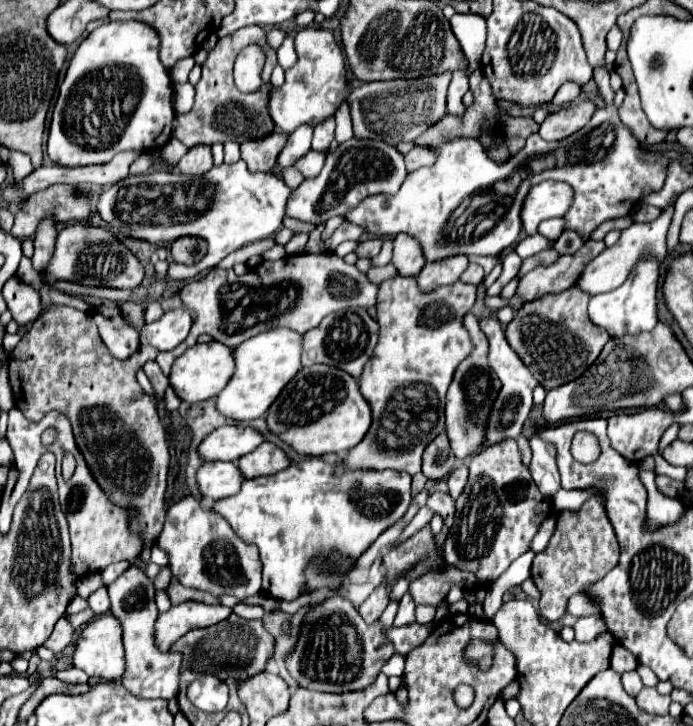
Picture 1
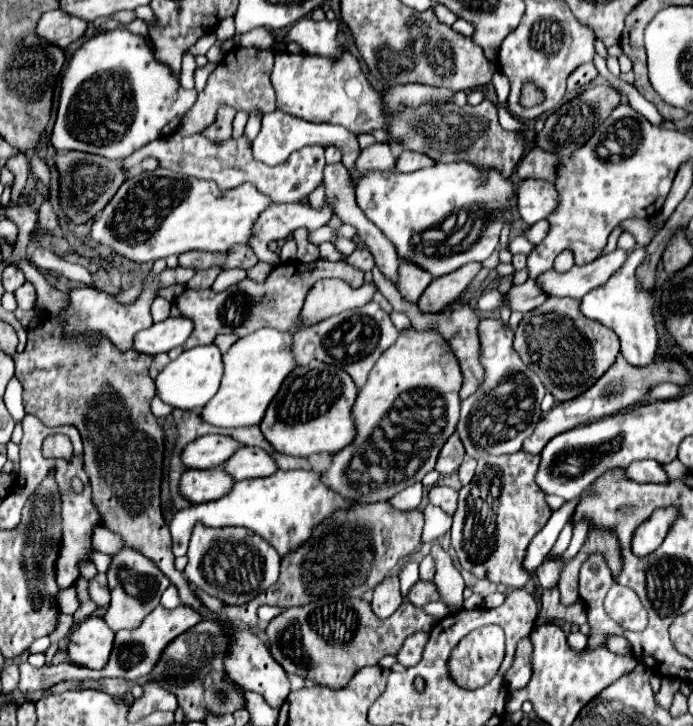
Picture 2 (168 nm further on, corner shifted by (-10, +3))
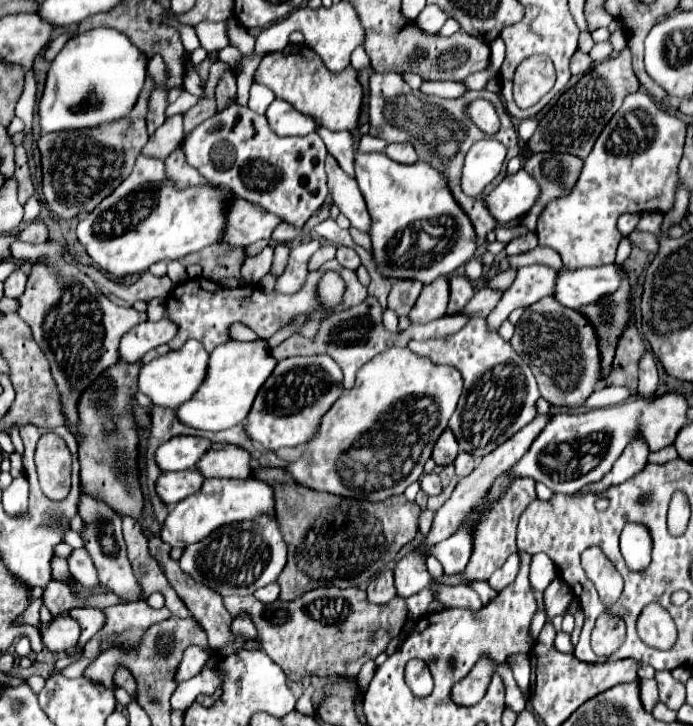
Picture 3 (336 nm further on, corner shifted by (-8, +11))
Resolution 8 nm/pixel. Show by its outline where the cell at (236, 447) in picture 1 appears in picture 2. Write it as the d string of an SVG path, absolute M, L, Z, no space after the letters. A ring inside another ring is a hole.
M208 434L204 438L198 438L198 440L190 442L182 450L180 460L182 460L184 468L210 470L210 468L222 466L224 460L228 460L228 456L232 456L232 452L236 452L236 448L240 448L240 446L242 444L236 442L234 438Z

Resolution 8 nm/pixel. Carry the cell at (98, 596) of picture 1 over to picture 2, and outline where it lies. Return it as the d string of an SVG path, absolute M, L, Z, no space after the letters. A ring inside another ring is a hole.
M98 572L98 574L88 582L88 592L90 592L90 598L94 600L96 606L108 606L110 590L108 590L108 582L106 582L106 574Z

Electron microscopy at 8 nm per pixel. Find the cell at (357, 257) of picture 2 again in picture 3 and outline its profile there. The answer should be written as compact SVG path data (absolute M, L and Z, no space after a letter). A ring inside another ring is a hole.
M340 246L340 248L338 248L336 260L338 260L344 268L350 268L350 270L356 270L356 268L360 266L360 256L356 254L356 250L346 248L346 246Z

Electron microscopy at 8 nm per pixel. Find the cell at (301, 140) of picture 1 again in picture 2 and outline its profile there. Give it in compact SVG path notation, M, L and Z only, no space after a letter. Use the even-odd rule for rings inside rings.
M202 132L192 134L192 136L172 134L170 138L154 140L150 144L146 144L144 148L136 150L132 156L124 158L122 166L126 170L136 170L140 166L140 162L148 156L158 158L162 168L168 168L172 172L180 172L186 176L194 176L194 178L212 180L222 190L230 190L230 188L236 188L244 182L250 182L252 186L256 186L256 190L264 192L274 204L296 204L296 202L308 204L310 192L322 184L322 170L326 166L322 146L300 148L300 150L292 152L286 162L276 164L276 166L266 166L266 164L260 164L254 160L252 146L244 134L240 138L212 142L206 136L202 136Z

